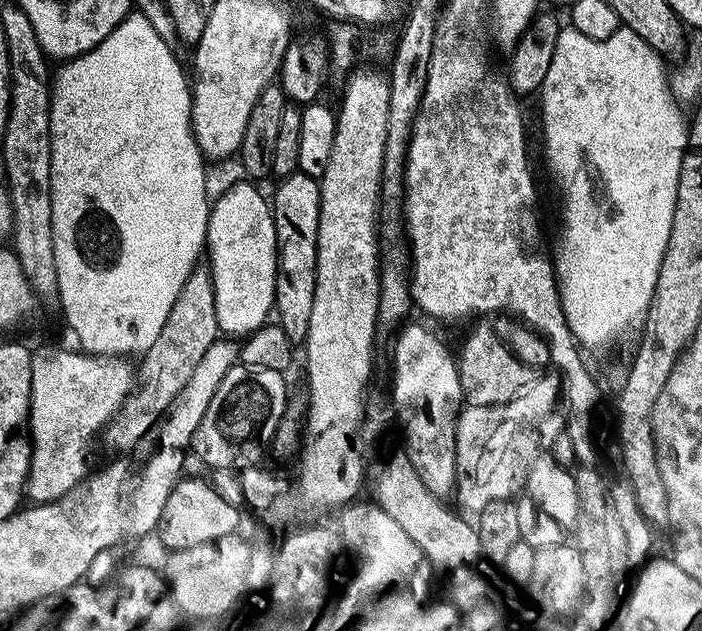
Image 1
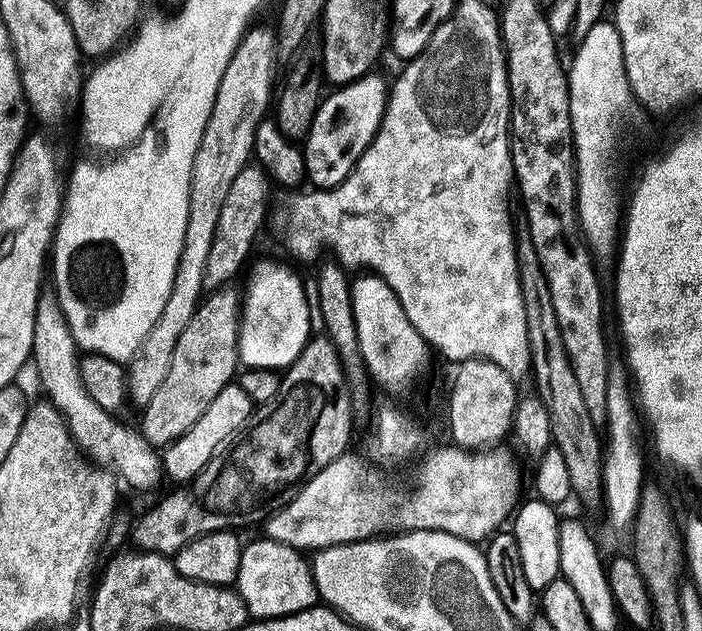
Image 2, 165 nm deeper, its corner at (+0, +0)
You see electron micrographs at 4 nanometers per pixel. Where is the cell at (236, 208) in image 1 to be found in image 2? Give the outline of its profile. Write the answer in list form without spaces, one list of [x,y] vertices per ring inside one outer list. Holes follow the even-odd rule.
[[[260,262],[258,263],[251,276],[250,282],[248,284],[248,290],[244,292],[244,301],[242,304],[241,313],[241,324],[240,324],[240,334],[239,334],[239,352],[240,352],[240,363],[245,369],[270,369],[272,371],[285,371],[294,364],[301,357],[302,352],[305,350],[309,341],[313,339],[314,331],[312,332],[312,314],[314,318],[314,310],[312,307],[312,302],[308,300],[306,294],[306,288],[301,280],[301,278],[294,272],[292,272],[288,267],[282,264],[276,264],[274,262]]]

